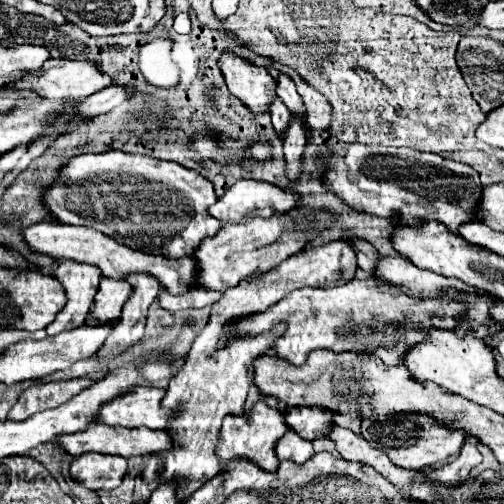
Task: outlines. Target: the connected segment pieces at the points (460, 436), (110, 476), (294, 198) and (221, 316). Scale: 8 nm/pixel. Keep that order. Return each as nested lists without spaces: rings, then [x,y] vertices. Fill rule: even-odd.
[[[400,412],[392,414],[388,418],[364,418],[362,420],[362,436],[364,440],[370,442],[370,446],[382,450],[388,454],[388,458],[402,468],[412,468],[412,470],[422,470],[424,466],[436,464],[446,460],[452,454],[458,454],[466,432],[464,430],[450,430],[444,424],[438,424],[436,418],[430,418],[428,414],[412,414],[412,412]]]
[[[82,454],[72,460],[70,474],[90,490],[112,490],[120,486],[128,472],[128,462],[122,456]]]
[[[238,180],[208,210],[210,210],[210,214],[214,218],[220,218],[222,222],[240,224],[240,222],[244,222],[246,218],[252,218],[252,216],[270,216],[270,212],[284,214],[284,210],[294,210],[300,204],[302,204],[302,196],[298,192],[290,190],[290,188],[280,188],[280,186],[270,184],[270,182],[264,182],[264,180]]]
[[[338,238],[322,246],[312,246],[308,250],[302,250],[300,254],[294,254],[284,264],[276,266],[274,270],[256,274],[250,280],[244,280],[238,286],[228,288],[222,294],[222,298],[212,306],[212,314],[208,322],[202,326],[200,334],[196,336],[196,342],[192,344],[192,350],[188,352],[184,366],[170,380],[166,396],[164,396],[164,406],[182,408],[180,416],[172,420],[168,426],[172,438],[176,438],[176,446],[172,446],[168,454],[150,456],[150,460],[146,462],[142,470],[142,478],[144,480],[188,478],[188,482],[178,488],[180,500],[184,502],[194,490],[198,490],[204,482],[216,476],[216,472],[220,472],[216,446],[218,446],[222,420],[228,414],[244,412],[244,400],[254,380],[252,362],[258,356],[268,354],[268,350],[274,346],[280,334],[284,334],[284,328],[286,328],[286,324],[282,322],[272,326],[268,332],[262,332],[256,336],[244,336],[244,334],[234,334],[234,326],[238,324],[238,320],[254,312],[268,310],[270,306],[280,302],[286,294],[290,294],[294,288],[342,286],[344,282],[354,278],[356,270],[358,266],[356,266],[356,252],[352,242]],[[222,336],[228,336],[228,340],[224,346],[218,346]]]

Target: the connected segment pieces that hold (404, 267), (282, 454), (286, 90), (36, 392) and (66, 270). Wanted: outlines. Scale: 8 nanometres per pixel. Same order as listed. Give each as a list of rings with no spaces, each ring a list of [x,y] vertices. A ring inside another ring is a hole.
[[[388,256],[380,258],[376,264],[376,276],[402,286],[412,296],[422,296],[422,298],[426,298],[430,294],[436,296],[438,292],[442,292],[446,288],[486,294],[484,290],[476,290],[472,286],[466,286],[466,284],[458,282],[456,278],[444,278],[444,276],[434,274],[430,270],[420,270],[412,262],[406,262],[402,258],[388,258]]]
[[[288,432],[276,444],[276,454],[280,460],[294,460],[296,464],[304,464],[308,458],[314,456],[314,446],[310,440],[304,440],[300,434]]]
[[[280,72],[280,74],[276,76],[276,94],[284,100],[284,104],[288,106],[288,110],[290,110],[292,114],[296,114],[296,116],[304,116],[304,114],[306,114],[306,108],[304,108],[300,96],[298,96],[298,92],[296,92],[294,80],[292,80],[288,74],[284,74],[284,72]]]
[[[70,378],[70,380],[58,380],[58,382],[48,382],[40,386],[30,386],[24,390],[18,398],[18,402],[8,410],[6,420],[16,420],[22,422],[30,418],[30,414],[42,412],[56,408],[76,396],[80,390],[88,388],[94,380],[90,378]]]
[[[64,262],[56,268],[54,276],[62,282],[68,302],[60,310],[56,320],[46,326],[48,336],[56,336],[60,332],[70,332],[86,322],[102,274],[100,274],[98,266],[92,266],[92,264]]]

